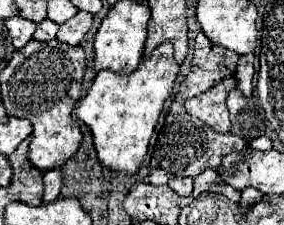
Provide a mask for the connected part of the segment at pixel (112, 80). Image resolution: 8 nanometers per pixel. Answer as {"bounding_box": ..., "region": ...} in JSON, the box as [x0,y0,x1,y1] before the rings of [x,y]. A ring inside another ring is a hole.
{"bounding_box":[77,43,179,175],"region":[[[161,43],[149,59],[141,59],[137,71],[129,75],[115,75],[101,71],[77,107],[77,117],[91,129],[93,145],[101,165],[119,175],[135,175],[147,157],[149,139],[157,125],[165,99],[171,95],[179,65],[173,59],[173,45]]]}

